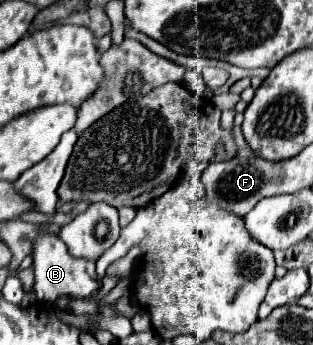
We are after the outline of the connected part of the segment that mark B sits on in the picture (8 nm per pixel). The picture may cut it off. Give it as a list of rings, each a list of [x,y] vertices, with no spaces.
[[[41,234],[35,240],[31,254],[33,254],[33,270],[35,270],[33,290],[39,302],[55,304],[63,296],[67,296],[69,300],[87,300],[101,288],[101,282],[95,272],[95,264],[67,256],[67,248],[63,248],[63,242],[55,234]]]

